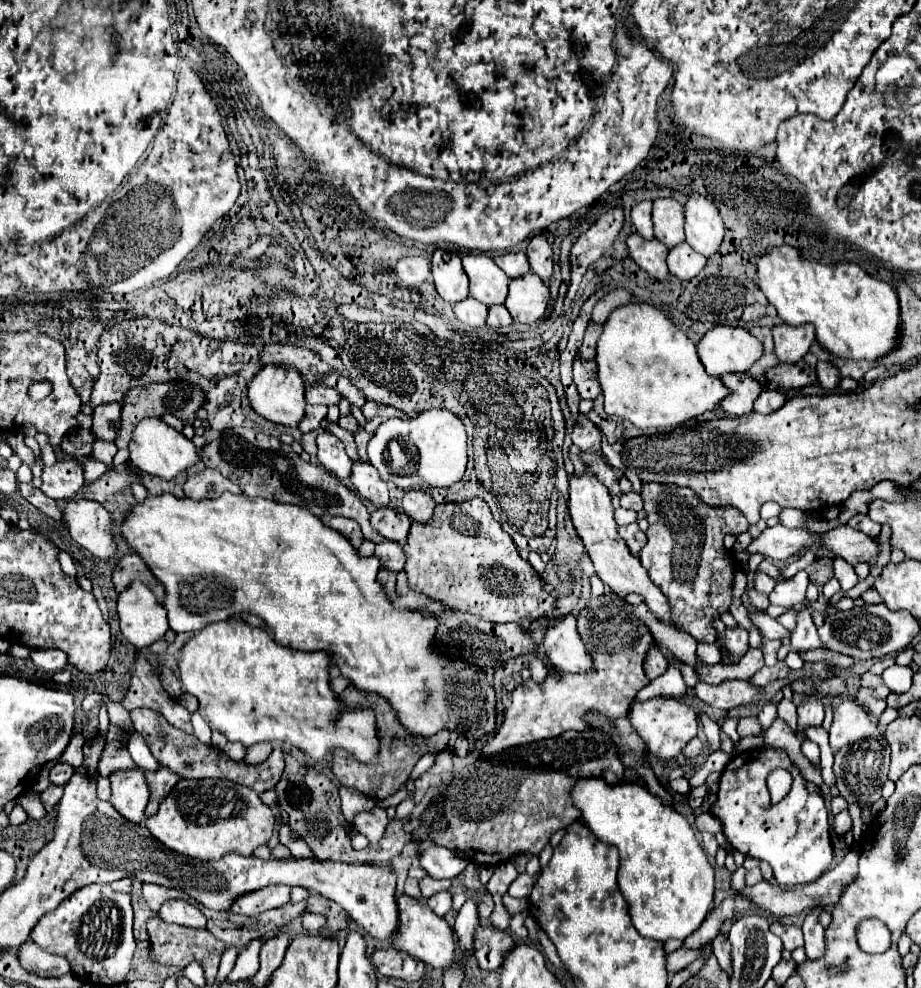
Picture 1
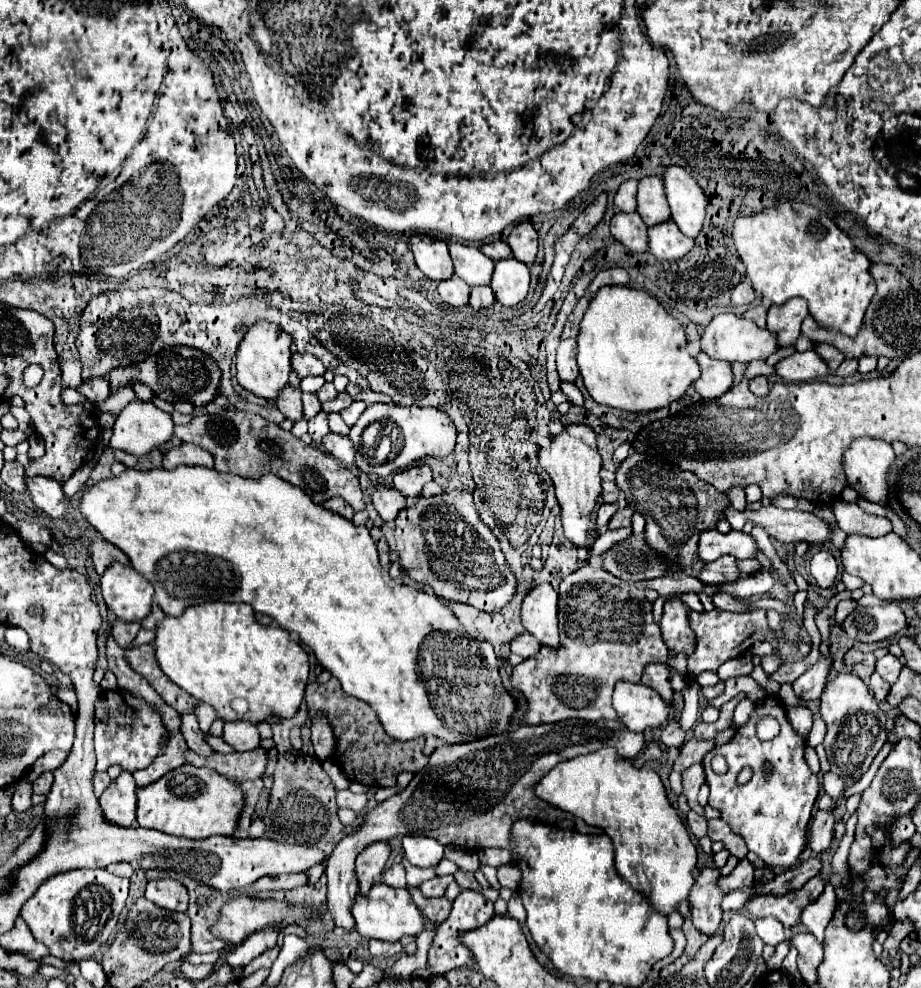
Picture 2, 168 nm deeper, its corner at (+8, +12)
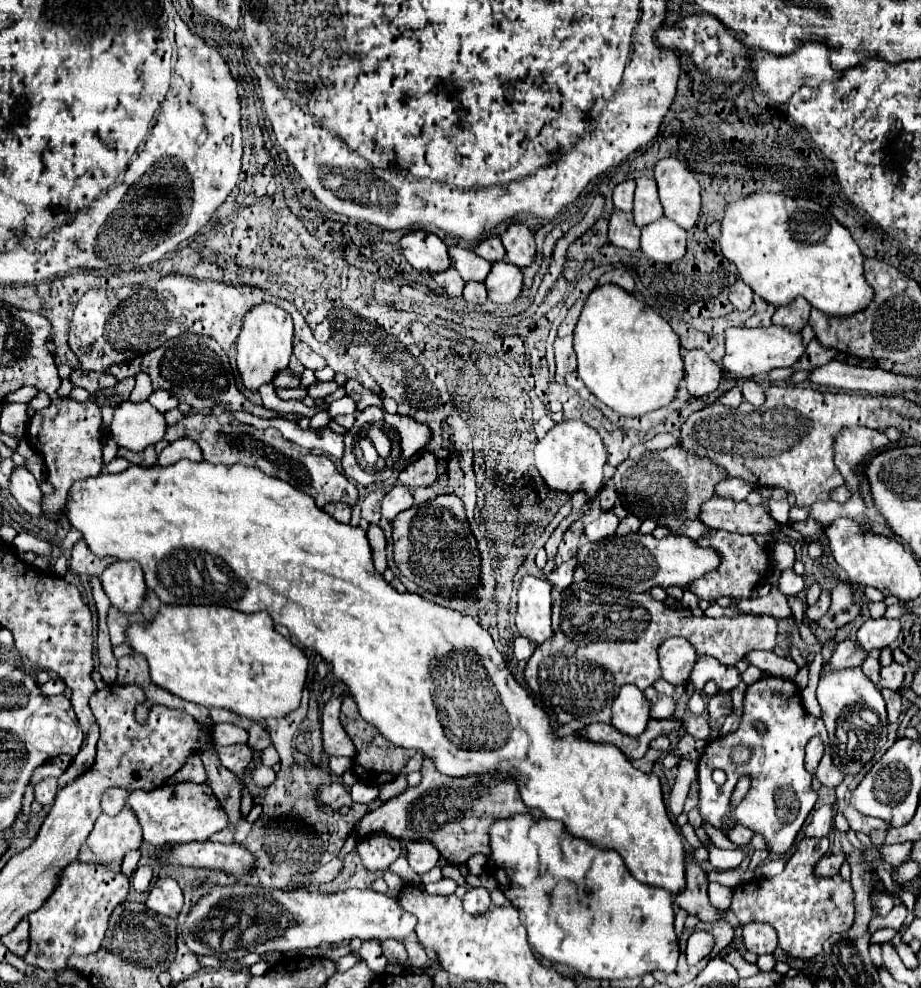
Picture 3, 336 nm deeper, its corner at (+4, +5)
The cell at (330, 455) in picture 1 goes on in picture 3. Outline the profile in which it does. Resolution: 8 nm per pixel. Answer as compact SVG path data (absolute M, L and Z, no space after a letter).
M344 395L342 399L336 399L336 401L332 401L332 403L328 405L328 413L330 413L330 417L332 417L332 419L334 419L336 415L356 413L356 403L354 403L354 399L352 399L352 397Z

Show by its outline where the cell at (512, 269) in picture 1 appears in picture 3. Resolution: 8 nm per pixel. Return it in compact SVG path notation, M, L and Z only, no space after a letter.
M486 237L486 239L482 239L480 243L476 243L474 253L478 253L484 259L488 259L490 263L502 261L506 257L504 255L504 245L500 243L500 237Z

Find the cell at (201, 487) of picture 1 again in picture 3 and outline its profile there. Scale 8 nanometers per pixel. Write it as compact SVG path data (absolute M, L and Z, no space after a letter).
M176 439L174 443L170 443L160 455L158 455L158 465L170 465L176 463L180 459L190 459L190 461L202 461L202 451L198 447L198 443L194 443L192 439Z

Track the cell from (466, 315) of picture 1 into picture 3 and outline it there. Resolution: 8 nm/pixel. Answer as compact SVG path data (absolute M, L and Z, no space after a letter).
M448 267L446 271L438 271L432 277L438 283L438 287L442 287L448 295L452 295L452 297L460 297L462 295L464 279L460 279L460 273L454 267Z

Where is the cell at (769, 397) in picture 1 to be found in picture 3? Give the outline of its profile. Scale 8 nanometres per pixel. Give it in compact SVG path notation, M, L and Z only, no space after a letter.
M744 381L742 395L744 395L744 401L748 401L752 405L762 405L764 403L764 389L756 381Z

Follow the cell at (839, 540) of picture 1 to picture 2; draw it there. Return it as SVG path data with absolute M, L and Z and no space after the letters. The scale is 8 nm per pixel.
M762 506L760 510L744 510L738 512L728 508L726 520L734 530L742 530L746 520L764 526L764 530L780 542L808 542L808 544L824 544L832 540L832 528L822 518L814 516L812 512L802 510L782 510L778 506Z

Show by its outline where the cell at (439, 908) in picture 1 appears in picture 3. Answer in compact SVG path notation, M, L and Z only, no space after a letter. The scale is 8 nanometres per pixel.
M440 879L438 883L428 883L426 891L430 895L452 895L456 889L456 883L452 879Z

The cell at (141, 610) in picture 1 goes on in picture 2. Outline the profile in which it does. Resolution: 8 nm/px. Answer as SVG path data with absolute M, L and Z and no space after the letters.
M112 564L100 578L108 610L124 622L142 622L154 602L154 588L134 568Z

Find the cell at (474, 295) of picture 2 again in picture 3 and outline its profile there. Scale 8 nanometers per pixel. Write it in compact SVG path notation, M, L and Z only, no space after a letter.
M468 281L464 285L464 299L470 301L470 303L486 303L486 287L484 283L478 283L478 281Z

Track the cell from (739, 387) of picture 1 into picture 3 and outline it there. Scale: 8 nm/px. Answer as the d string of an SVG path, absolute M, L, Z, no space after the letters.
M690 349L684 353L684 383L688 393L694 397L710 395L718 389L722 379L722 369L708 359L700 349Z

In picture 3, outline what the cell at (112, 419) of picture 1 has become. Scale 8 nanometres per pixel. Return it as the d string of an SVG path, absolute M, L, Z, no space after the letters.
M72 371L70 381L74 387L82 387L88 393L96 393L100 389L100 373L96 371Z

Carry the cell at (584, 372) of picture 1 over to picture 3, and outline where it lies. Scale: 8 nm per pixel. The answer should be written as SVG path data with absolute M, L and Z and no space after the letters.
M556 337L554 341L554 355L556 355L556 373L568 375L576 371L576 353L572 349L572 337Z

